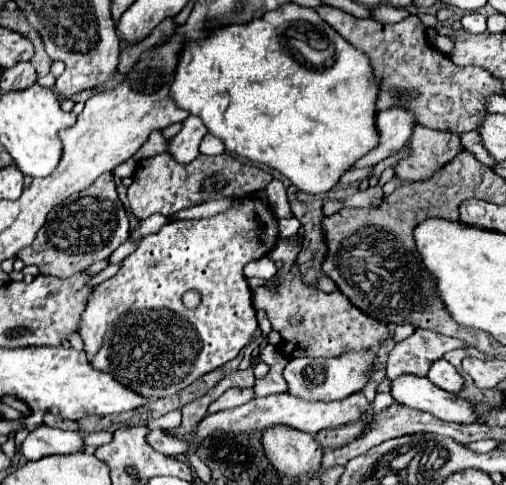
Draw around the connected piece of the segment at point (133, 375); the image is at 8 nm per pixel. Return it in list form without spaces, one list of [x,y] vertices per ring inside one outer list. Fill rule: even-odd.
[[[256,195],[234,199],[232,207],[214,217],[166,223],[162,231],[138,243],[138,249],[122,261],[112,279],[96,285],[88,295],[78,335],[84,341],[88,359],[92,359],[90,363],[116,379],[126,379],[126,387],[140,395],[160,399],[182,391],[202,375],[232,361],[258,329],[244,265],[268,255],[276,243],[278,219],[270,205]],[[190,289],[198,291],[202,297],[202,303],[196,309],[186,309],[182,303],[182,295]]]

